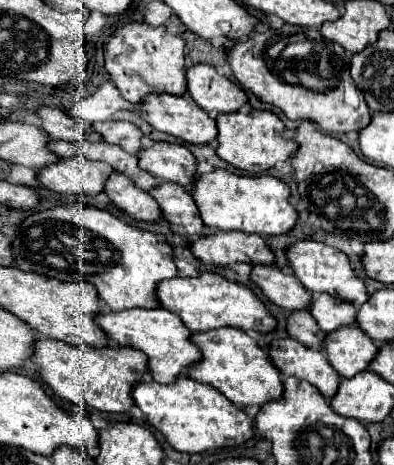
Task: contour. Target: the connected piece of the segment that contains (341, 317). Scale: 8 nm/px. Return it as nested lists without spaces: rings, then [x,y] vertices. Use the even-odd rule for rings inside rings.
[[[317,294],[309,304],[309,312],[313,314],[317,326],[323,332],[329,332],[341,324],[353,324],[357,306],[351,302],[341,302],[339,298],[329,298],[329,294]]]

